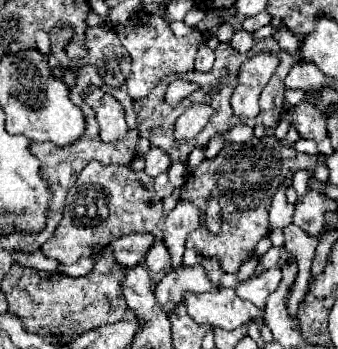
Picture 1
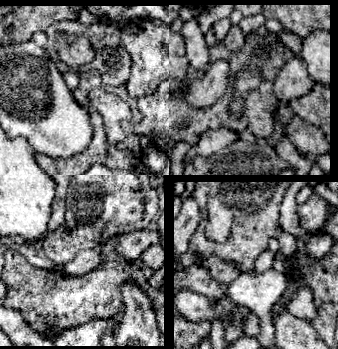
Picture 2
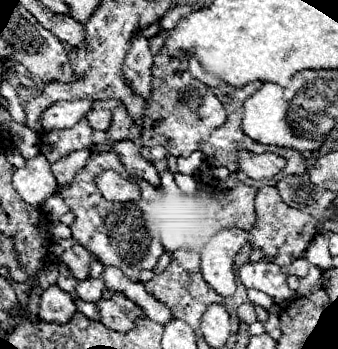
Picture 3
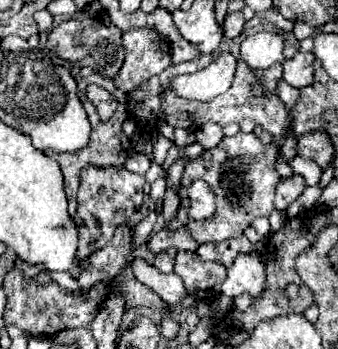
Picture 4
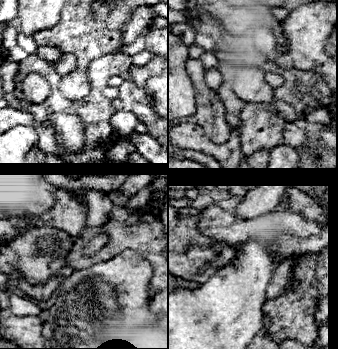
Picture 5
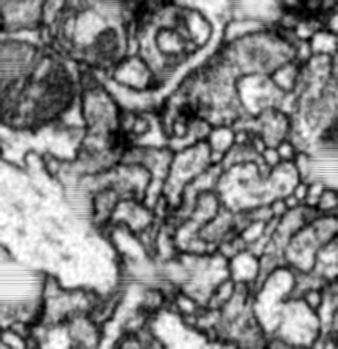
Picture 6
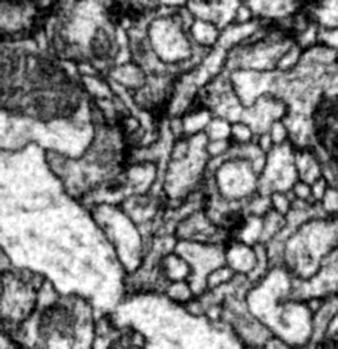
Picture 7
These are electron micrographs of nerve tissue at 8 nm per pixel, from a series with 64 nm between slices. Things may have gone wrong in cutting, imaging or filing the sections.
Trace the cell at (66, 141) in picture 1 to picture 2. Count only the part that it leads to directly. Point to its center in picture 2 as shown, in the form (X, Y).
(29, 98)

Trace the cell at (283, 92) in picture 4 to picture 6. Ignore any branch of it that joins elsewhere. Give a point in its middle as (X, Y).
(285, 76)

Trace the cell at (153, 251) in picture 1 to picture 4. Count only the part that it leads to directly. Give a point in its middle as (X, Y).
(164, 261)

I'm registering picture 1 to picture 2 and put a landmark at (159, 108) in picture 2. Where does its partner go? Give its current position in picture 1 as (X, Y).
(156, 105)

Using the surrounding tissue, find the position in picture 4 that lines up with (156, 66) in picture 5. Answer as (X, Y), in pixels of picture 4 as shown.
(265, 172)

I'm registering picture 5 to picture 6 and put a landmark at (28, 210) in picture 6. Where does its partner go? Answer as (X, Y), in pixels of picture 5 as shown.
(204, 331)

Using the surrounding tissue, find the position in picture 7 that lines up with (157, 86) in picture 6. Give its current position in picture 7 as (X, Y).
(157, 88)

